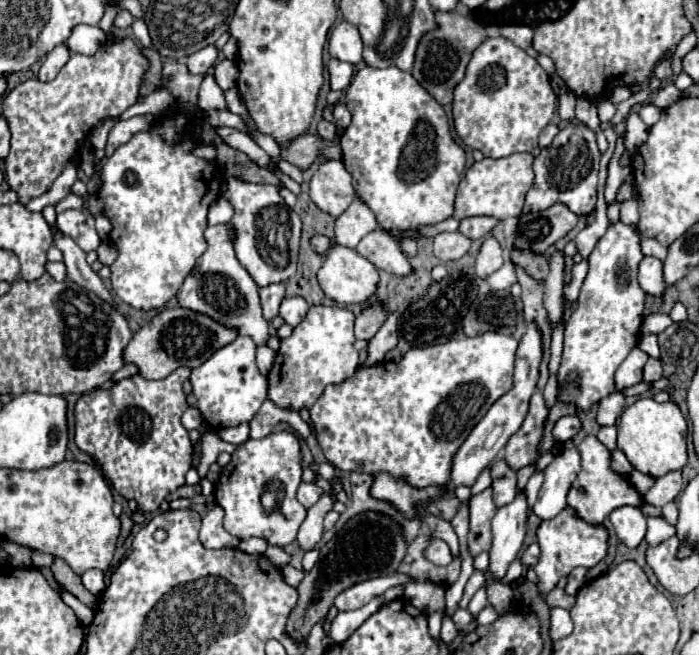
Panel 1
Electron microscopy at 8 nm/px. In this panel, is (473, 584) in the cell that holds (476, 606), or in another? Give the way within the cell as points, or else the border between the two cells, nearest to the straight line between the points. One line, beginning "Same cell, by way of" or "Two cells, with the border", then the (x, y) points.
Two cells, with the border (468, 609), (469, 604), (473, 599), (473, 596), (481, 588), (486, 588)

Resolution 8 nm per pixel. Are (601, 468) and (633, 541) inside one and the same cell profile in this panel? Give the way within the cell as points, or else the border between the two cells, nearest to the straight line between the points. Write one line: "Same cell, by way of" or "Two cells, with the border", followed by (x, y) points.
Two cells, with the border (610, 517), (611, 512), (613, 512), (613, 510), (622, 508), (623, 506), (629, 505), (641, 509)

